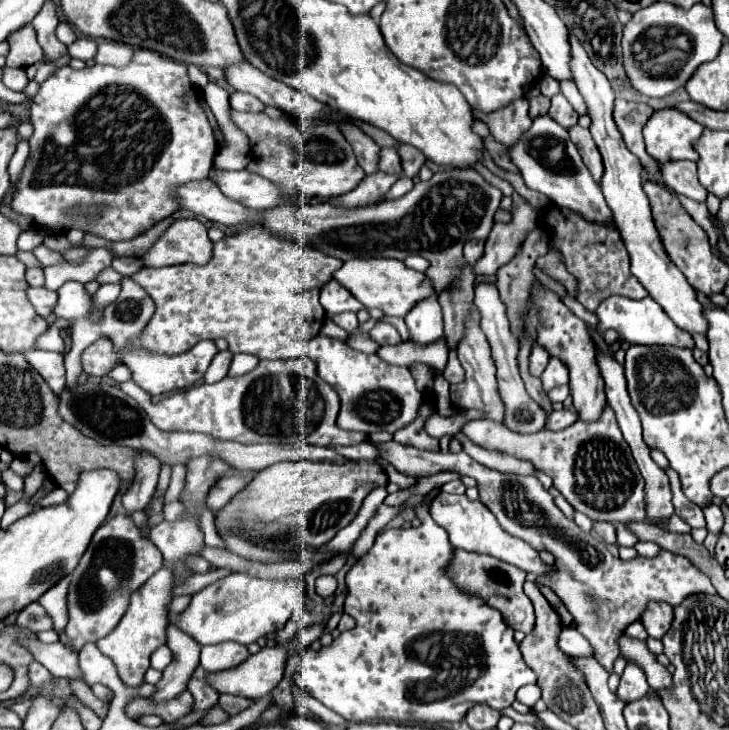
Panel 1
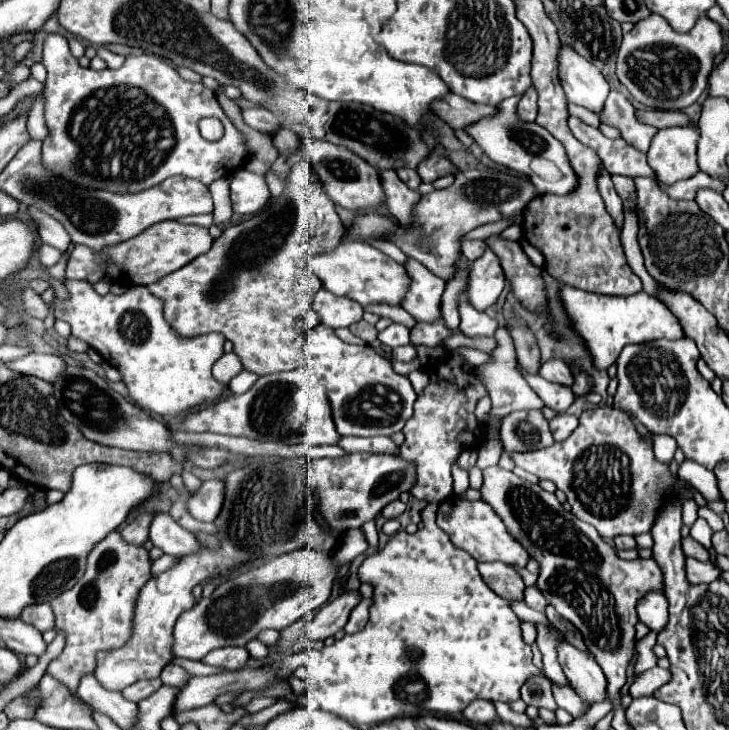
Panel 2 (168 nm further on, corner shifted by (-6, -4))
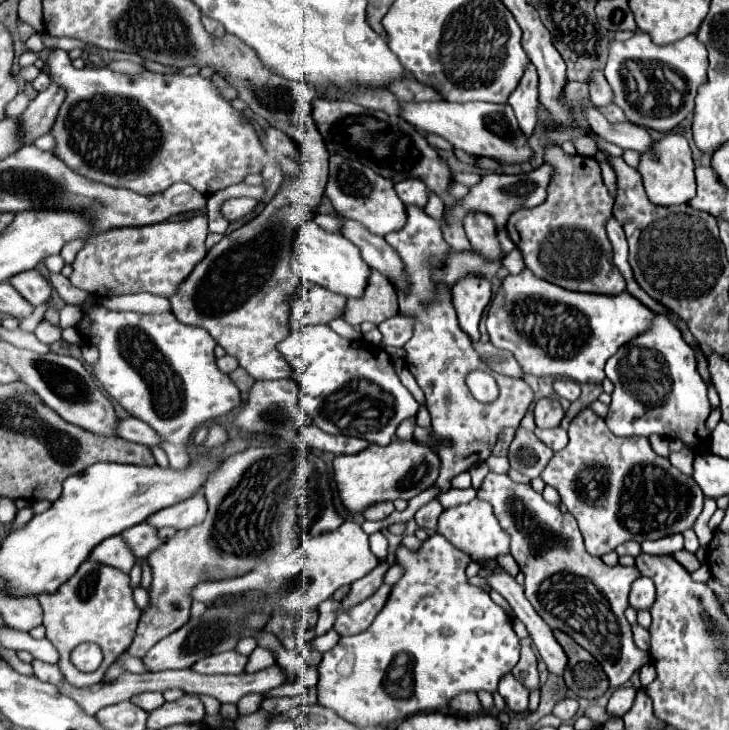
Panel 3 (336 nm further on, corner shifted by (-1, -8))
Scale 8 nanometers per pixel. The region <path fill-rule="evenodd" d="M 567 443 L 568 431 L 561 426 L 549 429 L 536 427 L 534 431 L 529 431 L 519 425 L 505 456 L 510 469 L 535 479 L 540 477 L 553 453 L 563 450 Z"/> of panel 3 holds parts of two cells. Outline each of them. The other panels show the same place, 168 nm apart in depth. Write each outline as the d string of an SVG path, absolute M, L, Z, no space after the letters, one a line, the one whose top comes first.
M519 425L505 456L508 458L510 469L518 470L524 476L535 479L540 477L541 471L549 463L553 450L541 442L534 431Z
M561 426L549 429L536 427L534 433L541 442L545 443L551 450L553 450L553 453L559 452L567 446L568 431L565 431Z

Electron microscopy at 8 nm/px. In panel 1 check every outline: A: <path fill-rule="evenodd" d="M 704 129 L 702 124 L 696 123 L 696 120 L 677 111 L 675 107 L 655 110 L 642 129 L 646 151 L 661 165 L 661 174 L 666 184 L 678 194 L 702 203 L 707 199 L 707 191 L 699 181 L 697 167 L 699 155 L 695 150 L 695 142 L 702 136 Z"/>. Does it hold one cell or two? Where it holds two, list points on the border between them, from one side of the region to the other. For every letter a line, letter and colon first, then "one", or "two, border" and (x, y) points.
A: two, border (696, 162), (685, 159), (669, 159), (661, 166)

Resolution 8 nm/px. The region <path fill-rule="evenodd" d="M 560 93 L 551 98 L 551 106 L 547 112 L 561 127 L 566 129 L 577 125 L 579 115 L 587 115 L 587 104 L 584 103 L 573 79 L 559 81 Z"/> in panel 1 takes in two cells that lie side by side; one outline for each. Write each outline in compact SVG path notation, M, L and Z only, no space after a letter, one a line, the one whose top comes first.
M573 79L560 80L559 83L560 93L568 99L568 102L574 107L576 113L579 115L587 115L587 104L584 103L583 96L581 96Z
M561 93L551 98L551 106L547 112L552 119L556 120L561 127L566 129L577 125L579 114L576 113L574 107L570 105L568 99Z

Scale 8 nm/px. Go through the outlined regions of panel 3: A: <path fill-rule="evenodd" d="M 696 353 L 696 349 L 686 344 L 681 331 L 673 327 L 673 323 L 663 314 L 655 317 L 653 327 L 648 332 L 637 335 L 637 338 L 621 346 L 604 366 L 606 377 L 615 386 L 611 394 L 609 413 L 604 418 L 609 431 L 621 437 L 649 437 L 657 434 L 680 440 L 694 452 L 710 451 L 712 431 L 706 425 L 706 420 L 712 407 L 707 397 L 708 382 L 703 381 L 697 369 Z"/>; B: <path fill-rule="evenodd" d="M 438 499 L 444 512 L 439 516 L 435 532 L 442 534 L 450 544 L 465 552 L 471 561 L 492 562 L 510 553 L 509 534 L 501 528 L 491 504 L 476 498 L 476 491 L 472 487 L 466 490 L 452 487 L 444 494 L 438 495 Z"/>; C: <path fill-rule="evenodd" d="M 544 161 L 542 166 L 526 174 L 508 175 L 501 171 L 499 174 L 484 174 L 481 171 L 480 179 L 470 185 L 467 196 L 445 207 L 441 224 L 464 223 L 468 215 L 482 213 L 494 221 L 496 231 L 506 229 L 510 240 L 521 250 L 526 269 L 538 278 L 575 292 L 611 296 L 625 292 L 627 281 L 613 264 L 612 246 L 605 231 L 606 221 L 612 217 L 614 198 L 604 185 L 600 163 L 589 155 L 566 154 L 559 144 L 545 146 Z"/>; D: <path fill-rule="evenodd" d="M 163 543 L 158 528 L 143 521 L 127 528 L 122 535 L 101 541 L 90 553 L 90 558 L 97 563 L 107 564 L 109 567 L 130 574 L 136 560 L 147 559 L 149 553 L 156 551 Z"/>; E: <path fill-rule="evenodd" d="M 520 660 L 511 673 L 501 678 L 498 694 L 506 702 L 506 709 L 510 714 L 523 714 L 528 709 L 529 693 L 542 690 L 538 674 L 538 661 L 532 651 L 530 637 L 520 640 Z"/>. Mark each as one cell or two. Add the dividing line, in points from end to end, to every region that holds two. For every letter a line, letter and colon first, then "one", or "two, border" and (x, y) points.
A: one
B: two, border (475, 498), (466, 503), (460, 503), (444, 509)
C: two, border (544, 163), (551, 167), (544, 200), (532, 207), (517, 209), (506, 221), (506, 228)
D: two, border (122, 535), (129, 547), (136, 559)
E: two, border (510, 674), (519, 682), (528, 693)

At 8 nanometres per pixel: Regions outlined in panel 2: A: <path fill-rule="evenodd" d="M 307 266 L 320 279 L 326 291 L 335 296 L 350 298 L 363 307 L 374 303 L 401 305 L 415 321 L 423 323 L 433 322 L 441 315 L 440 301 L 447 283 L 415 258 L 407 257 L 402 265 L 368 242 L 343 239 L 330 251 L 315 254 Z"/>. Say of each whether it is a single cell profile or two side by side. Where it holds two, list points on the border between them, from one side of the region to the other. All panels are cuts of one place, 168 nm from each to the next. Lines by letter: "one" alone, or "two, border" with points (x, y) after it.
A: two, border (403, 264), (405, 273), (409, 278), (409, 286), (401, 298), (401, 304)

